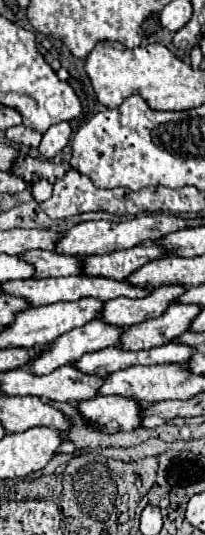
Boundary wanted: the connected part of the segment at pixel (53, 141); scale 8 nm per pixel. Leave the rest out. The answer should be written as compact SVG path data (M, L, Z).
M60 122L60 124L54 124L46 130L46 134L42 136L42 142L38 146L38 152L44 156L44 158L54 158L56 154L60 154L64 150L64 146L68 144L70 140L70 124L68 122Z

